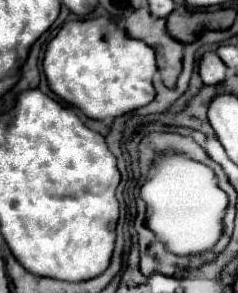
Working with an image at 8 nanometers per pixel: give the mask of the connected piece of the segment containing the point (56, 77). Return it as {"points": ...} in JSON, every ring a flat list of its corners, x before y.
{"points":[[109,17,65,23,45,49,43,71,49,87,91,119,115,119,155,99,155,51,147,47,147,43,131,39,127,31]]}

